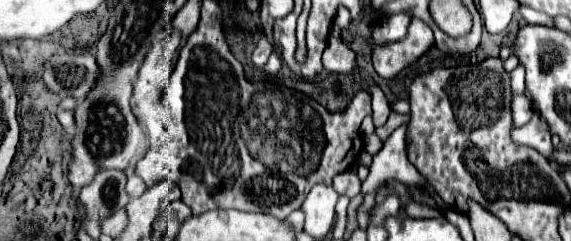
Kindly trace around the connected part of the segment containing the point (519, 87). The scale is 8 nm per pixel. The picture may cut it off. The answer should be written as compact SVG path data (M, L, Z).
M518 67L518 69L512 73L510 87L512 87L512 93L514 93L514 95L524 95L526 85L524 85L524 69L522 69L522 67Z

